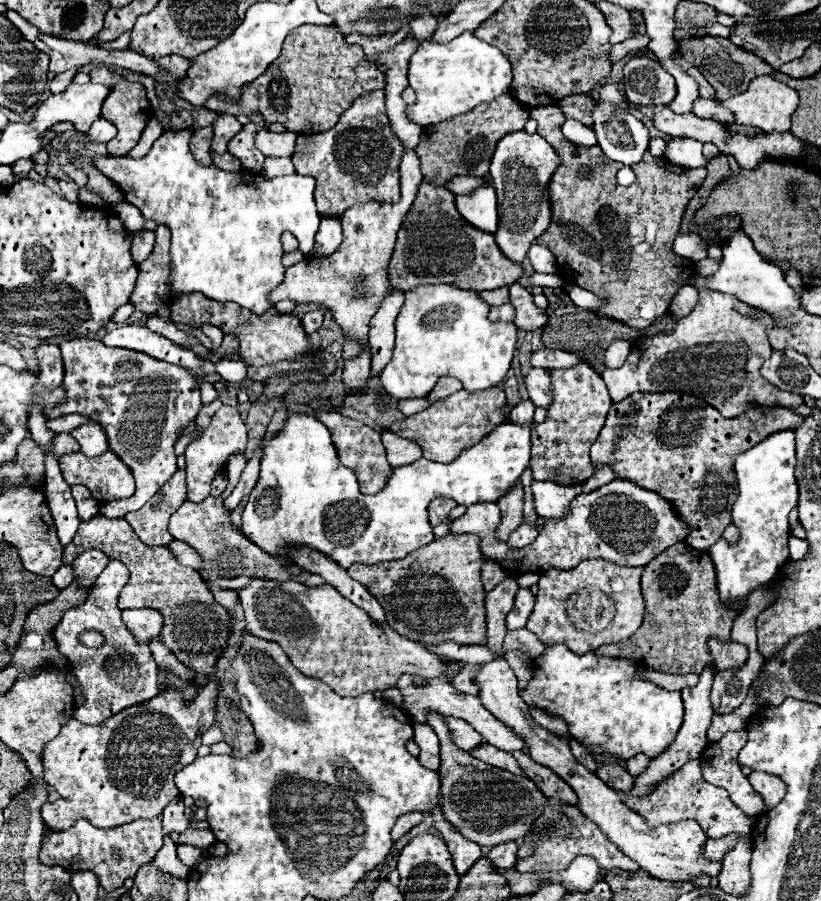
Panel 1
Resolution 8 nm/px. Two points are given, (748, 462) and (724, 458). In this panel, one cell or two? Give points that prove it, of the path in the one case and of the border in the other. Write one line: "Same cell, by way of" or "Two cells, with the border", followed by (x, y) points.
Two cells, with the border (738, 489), (737, 478), (733, 467), (736, 458), (740, 454), (746, 452), (746, 450), (752, 448), (752, 446), (758, 444), (758, 442), (764, 440)

